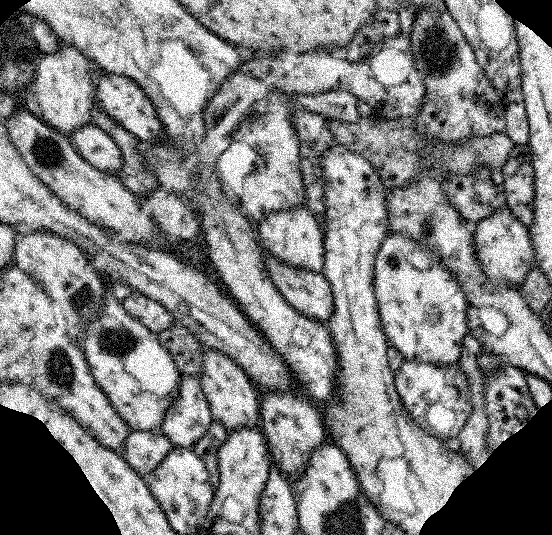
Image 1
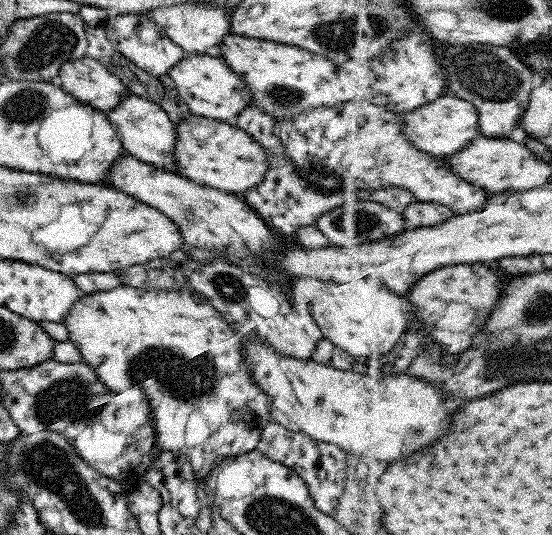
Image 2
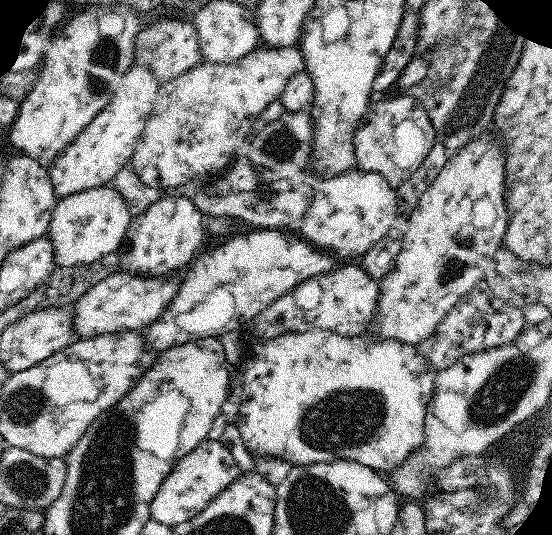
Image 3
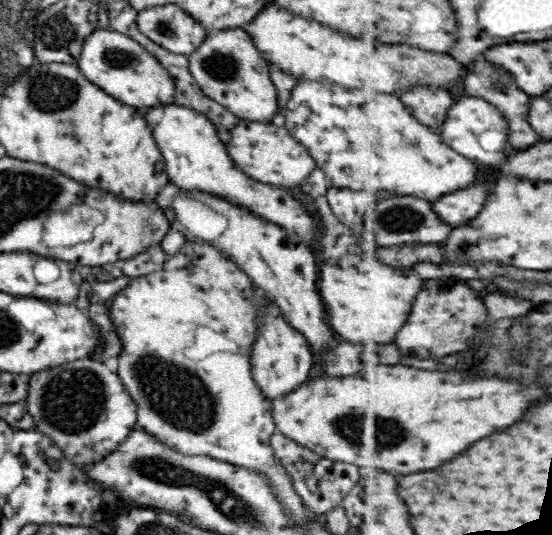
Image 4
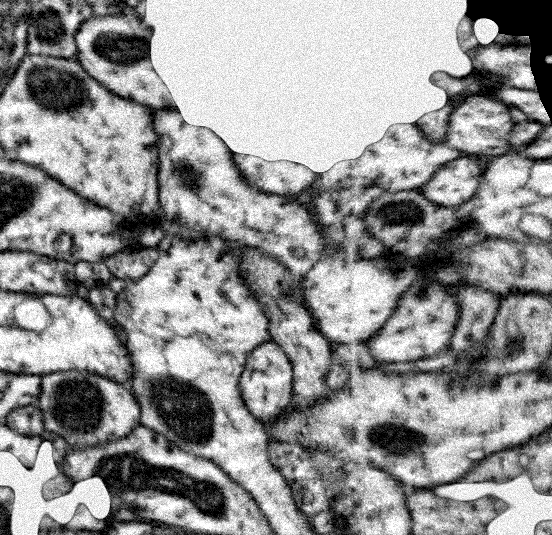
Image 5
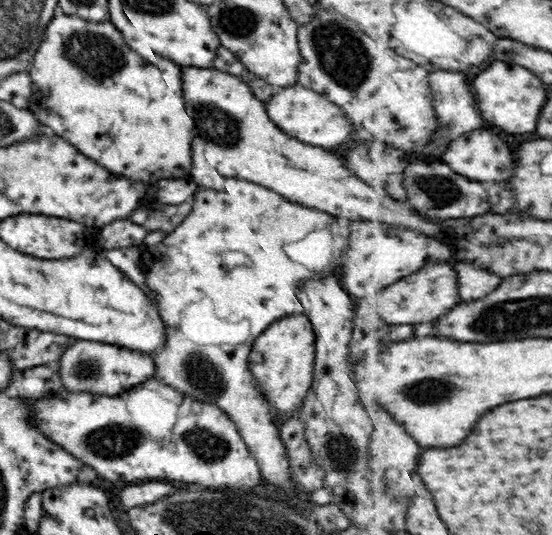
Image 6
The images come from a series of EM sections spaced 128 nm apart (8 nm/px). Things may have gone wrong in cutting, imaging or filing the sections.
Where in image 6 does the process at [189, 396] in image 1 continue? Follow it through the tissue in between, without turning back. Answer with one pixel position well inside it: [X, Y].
[251, 22]

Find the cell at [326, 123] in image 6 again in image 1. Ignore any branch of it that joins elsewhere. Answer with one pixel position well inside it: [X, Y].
[232, 400]

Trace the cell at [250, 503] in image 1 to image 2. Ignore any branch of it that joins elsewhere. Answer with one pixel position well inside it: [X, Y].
[141, 125]

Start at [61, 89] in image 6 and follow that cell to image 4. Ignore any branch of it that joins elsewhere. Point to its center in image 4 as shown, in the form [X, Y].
[53, 117]

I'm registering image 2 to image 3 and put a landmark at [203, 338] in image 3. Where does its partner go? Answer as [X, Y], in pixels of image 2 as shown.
[162, 224]

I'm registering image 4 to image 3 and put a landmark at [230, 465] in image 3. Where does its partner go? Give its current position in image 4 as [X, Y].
[68, 305]

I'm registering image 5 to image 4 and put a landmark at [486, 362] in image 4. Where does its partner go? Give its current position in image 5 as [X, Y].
[483, 364]

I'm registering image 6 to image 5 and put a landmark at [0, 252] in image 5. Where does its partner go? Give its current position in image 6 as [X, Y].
[21, 215]

